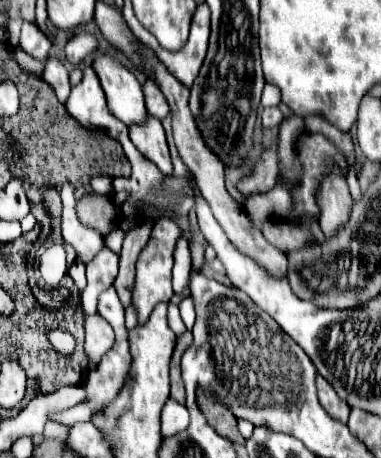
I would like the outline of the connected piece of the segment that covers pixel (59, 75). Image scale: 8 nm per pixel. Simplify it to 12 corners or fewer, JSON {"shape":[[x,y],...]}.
{"shape":[[48,58],[42,80],[64,104],[70,94],[68,70]]}

